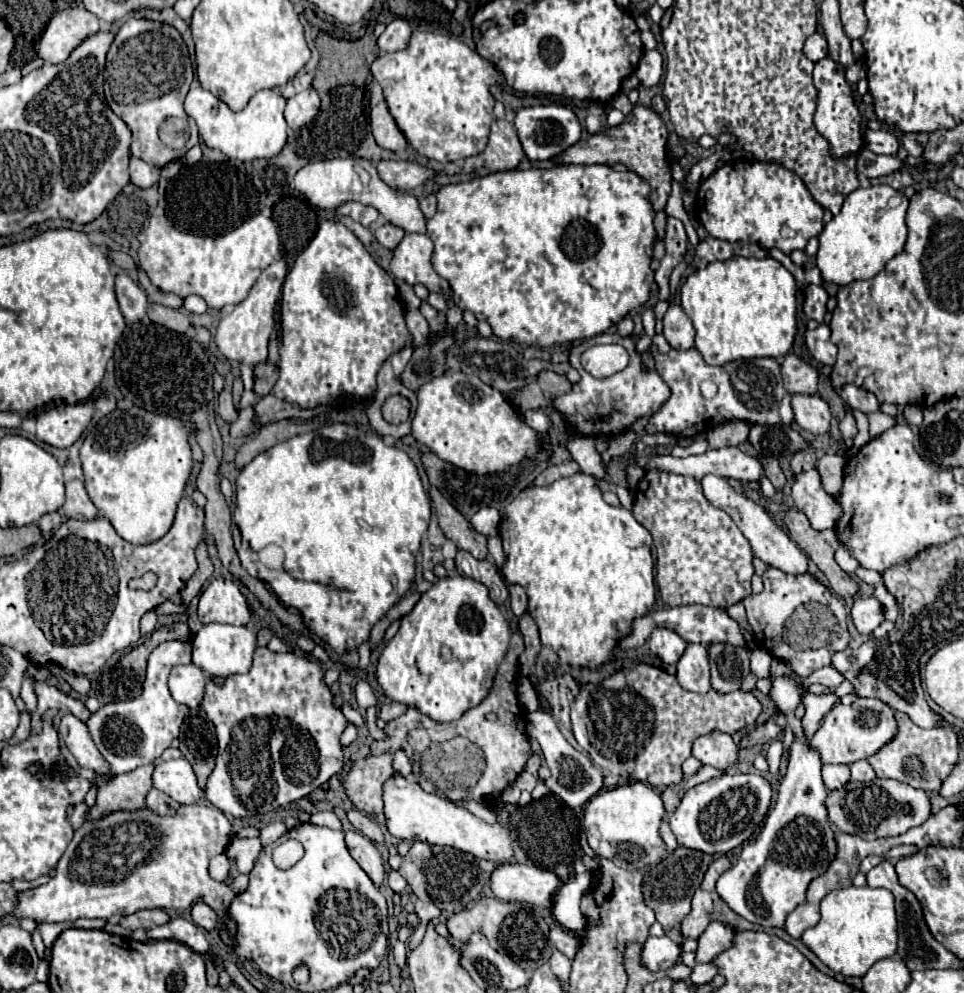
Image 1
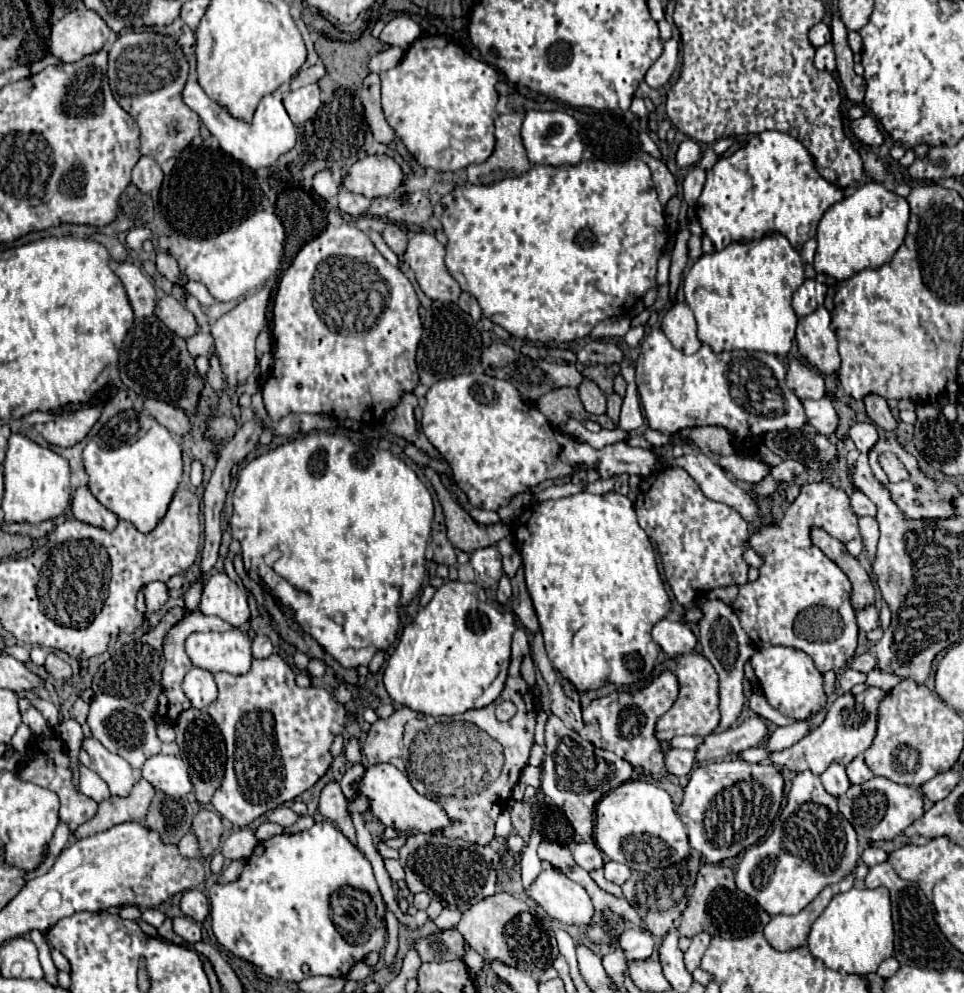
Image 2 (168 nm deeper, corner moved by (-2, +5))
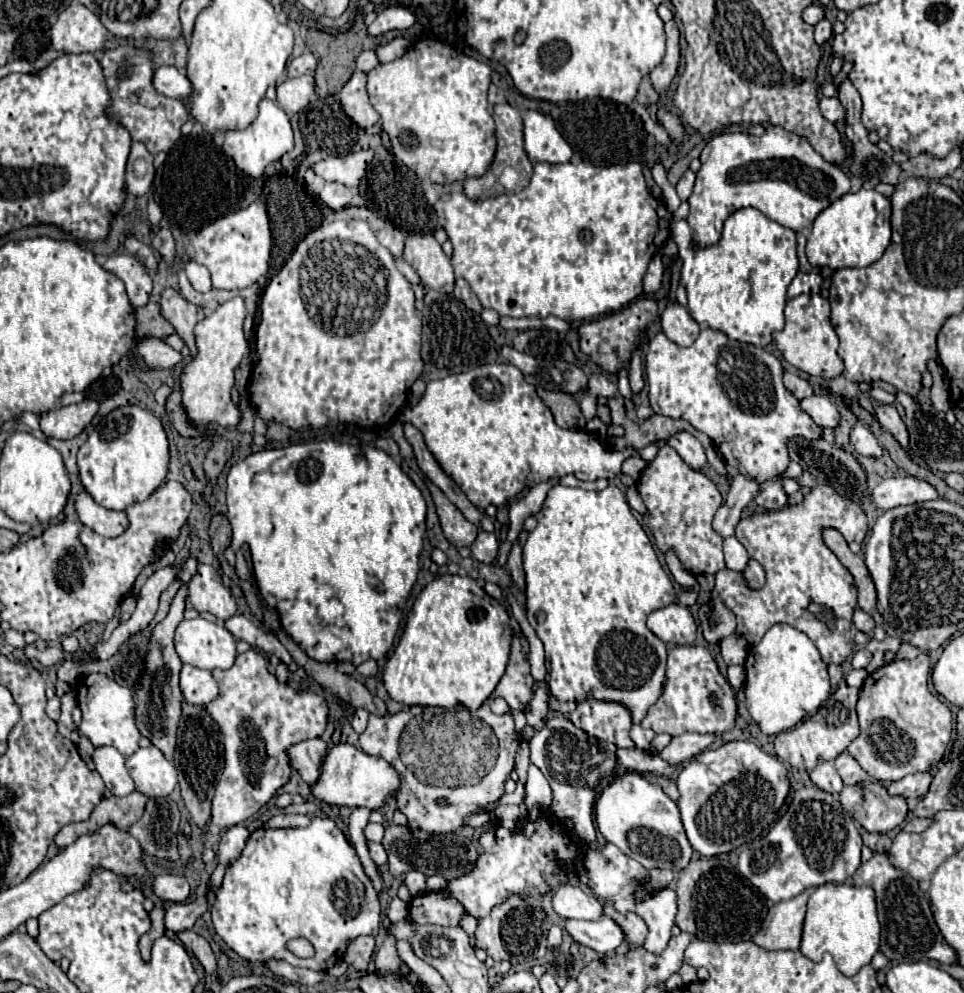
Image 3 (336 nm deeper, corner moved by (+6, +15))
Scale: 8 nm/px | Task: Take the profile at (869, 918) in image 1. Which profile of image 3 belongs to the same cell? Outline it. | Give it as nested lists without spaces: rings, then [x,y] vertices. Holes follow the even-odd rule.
[[[846,884],[818,886],[808,898],[808,910],[804,918],[804,932],[800,952],[812,962],[820,962],[822,954],[830,952],[844,976],[854,976],[862,966],[870,964],[878,952],[880,924],[876,918],[874,890],[854,888]]]

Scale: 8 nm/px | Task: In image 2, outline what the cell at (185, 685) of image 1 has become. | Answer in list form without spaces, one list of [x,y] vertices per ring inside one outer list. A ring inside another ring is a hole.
[[[190,668],[188,674],[184,676],[184,682],[182,682],[182,690],[184,694],[188,696],[188,700],[192,702],[194,708],[208,708],[210,702],[216,700],[216,682],[214,682],[214,676],[208,672],[208,670],[202,670],[202,668]]]

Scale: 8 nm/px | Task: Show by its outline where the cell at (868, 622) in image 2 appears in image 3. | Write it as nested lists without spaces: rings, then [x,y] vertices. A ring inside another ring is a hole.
[[[856,608],[856,612],[854,612],[854,626],[856,626],[858,630],[870,634],[870,632],[874,630],[876,622],[874,622],[874,618],[872,618],[870,614],[866,614],[866,612],[862,612],[860,608]]]

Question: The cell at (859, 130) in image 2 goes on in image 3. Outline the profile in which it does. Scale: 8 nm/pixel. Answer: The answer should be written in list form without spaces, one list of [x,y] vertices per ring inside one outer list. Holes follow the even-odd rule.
[[[822,96],[820,98],[820,112],[822,112],[822,116],[826,120],[830,120],[834,124],[842,122],[842,116],[844,116],[844,108],[842,108],[842,104],[840,104],[838,98],[826,98],[826,96]]]

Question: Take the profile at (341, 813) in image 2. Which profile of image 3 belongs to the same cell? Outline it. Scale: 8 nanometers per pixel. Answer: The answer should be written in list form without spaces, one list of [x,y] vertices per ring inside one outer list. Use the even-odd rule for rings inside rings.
[[[310,738],[302,740],[288,748],[288,758],[294,770],[302,776],[304,782],[310,784],[310,780],[318,778],[318,768],[322,764],[322,756],[326,756],[328,744],[322,738]]]

